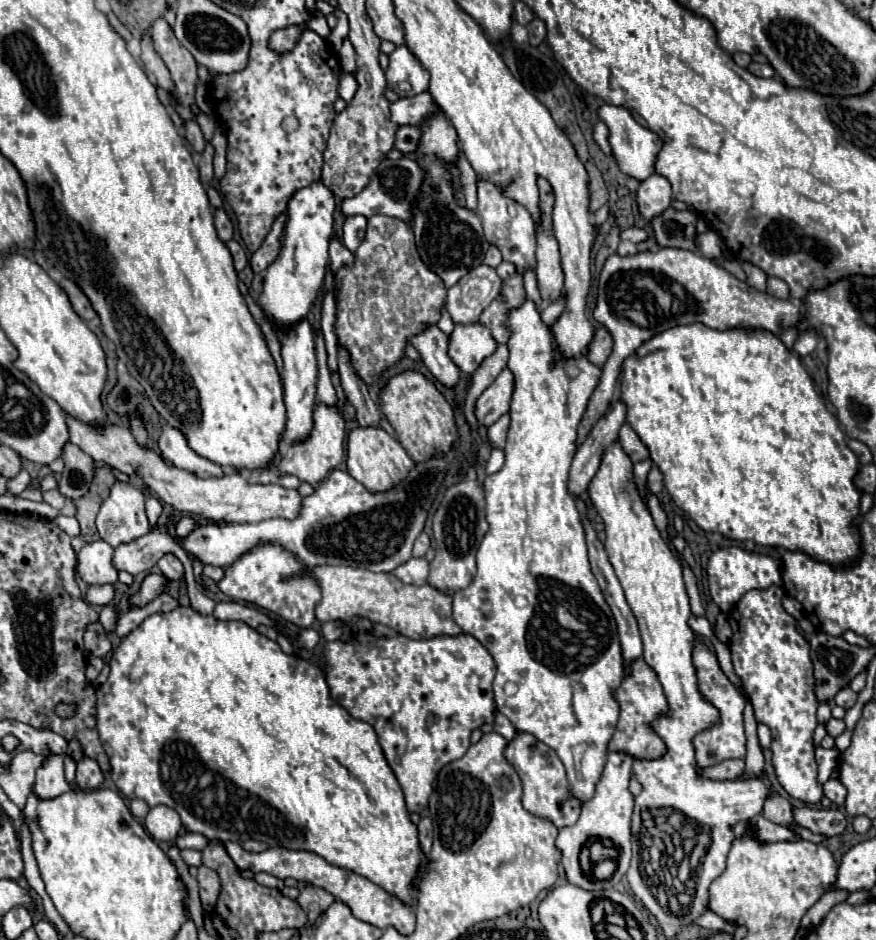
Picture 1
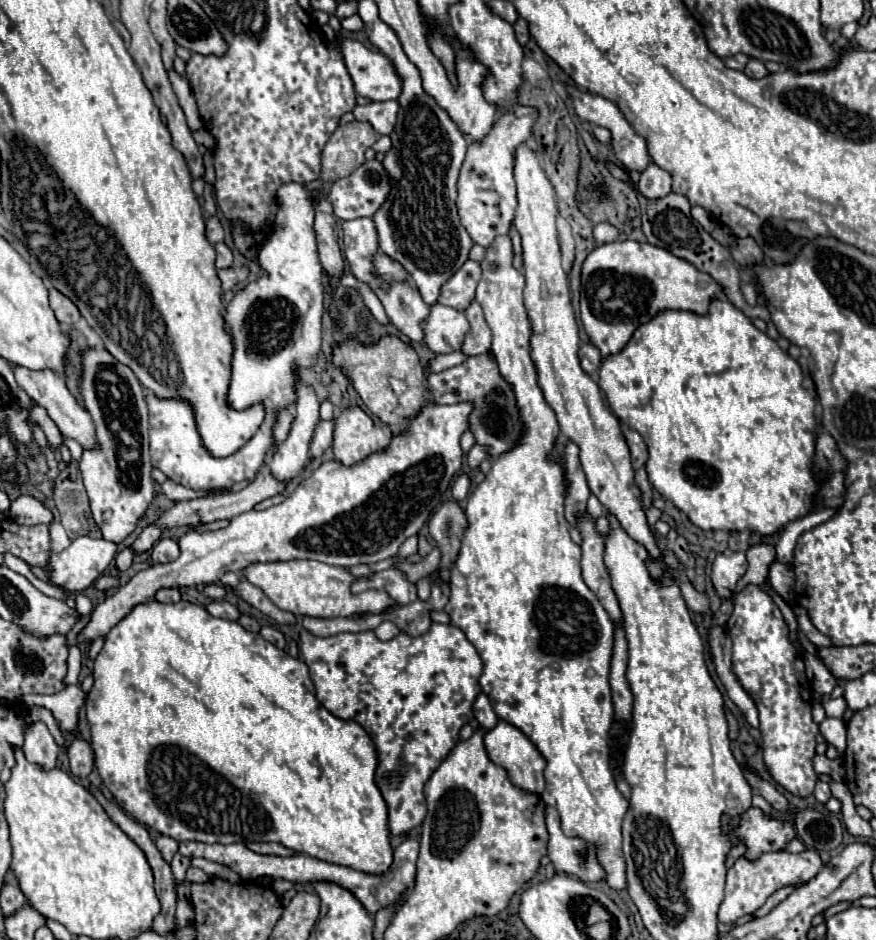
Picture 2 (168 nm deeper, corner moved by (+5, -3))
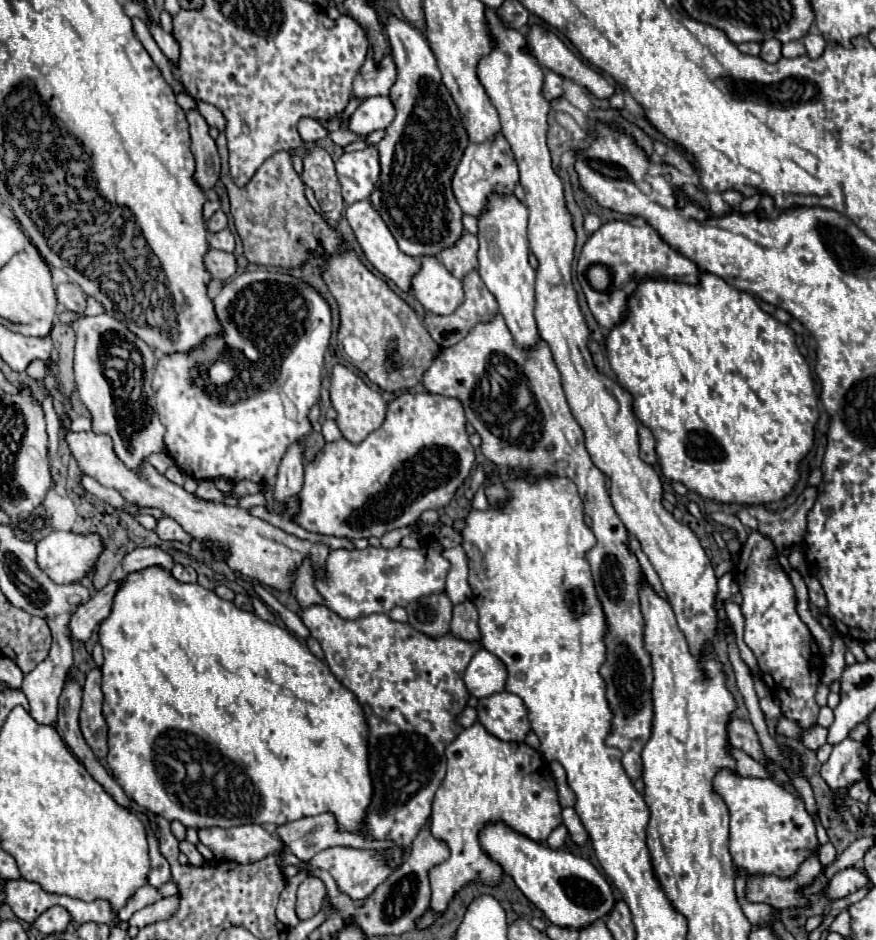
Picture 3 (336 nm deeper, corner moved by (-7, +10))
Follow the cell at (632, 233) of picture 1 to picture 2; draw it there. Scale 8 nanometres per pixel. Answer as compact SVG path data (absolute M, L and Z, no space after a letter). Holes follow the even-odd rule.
M595 224L593 226L593 238L595 238L597 244L605 244L607 240L617 240L619 230L611 224Z

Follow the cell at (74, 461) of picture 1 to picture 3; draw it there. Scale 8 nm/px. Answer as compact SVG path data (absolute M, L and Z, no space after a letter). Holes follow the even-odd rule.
M33 361L29 367L27 367L27 375L37 381L37 383L43 383L45 381L45 365L41 361Z

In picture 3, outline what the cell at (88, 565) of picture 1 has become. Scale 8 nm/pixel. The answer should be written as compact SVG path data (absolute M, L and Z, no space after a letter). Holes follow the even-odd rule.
M53 531L49 537L41 539L37 543L37 563L39 567L55 581L55 583L75 583L87 577L99 559L99 555L105 549L105 541L101 535L95 533L65 533L65 531Z

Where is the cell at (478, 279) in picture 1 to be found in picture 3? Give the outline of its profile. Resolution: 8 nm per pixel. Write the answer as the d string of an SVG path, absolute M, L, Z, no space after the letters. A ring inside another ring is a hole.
M465 231L465 235L461 237L461 241L457 241L457 245L441 253L441 263L447 267L447 271L451 271L451 275L463 279L467 273L479 267L477 251L479 251L477 237Z

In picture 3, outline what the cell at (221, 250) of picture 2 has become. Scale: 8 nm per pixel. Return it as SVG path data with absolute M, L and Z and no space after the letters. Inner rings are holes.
M223 229L223 231L213 233L209 237L209 245L211 245L211 249L219 249L219 251L233 251L235 249L235 237L229 229Z

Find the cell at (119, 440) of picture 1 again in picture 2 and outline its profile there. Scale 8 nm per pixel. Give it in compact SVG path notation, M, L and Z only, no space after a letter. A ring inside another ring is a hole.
M13 366L13 374L17 384L37 402L47 408L51 420L57 424L63 436L77 440L83 448L93 448L95 444L95 426L91 424L91 416L87 416L87 410L77 404L77 400L71 396L71 392L65 386L65 380L55 370L29 370L25 366Z

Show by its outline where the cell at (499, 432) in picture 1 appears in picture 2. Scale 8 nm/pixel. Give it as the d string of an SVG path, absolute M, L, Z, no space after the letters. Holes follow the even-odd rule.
M479 444L471 446L471 450L467 452L467 460L471 470L477 470L485 458L487 458L487 450L479 448Z

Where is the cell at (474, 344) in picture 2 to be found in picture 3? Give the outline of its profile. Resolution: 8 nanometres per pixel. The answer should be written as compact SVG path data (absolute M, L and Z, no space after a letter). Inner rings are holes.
M471 271L463 279L463 291L465 303L453 315L437 317L427 313L425 317L425 327L439 347L453 347L471 333L471 327L487 323L497 315L497 301L477 271Z

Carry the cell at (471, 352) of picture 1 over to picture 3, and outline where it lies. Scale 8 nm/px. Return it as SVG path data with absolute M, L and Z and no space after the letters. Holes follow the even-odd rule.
M421 259L421 271L413 277L413 295L433 315L451 315L463 303L463 285L439 259Z

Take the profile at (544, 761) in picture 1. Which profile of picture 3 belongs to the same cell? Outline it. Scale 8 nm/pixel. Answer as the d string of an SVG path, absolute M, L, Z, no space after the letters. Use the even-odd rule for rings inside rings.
M501 691L491 697L479 699L477 715L479 723L483 723L483 727L497 739L523 743L531 733L527 707L513 693Z

